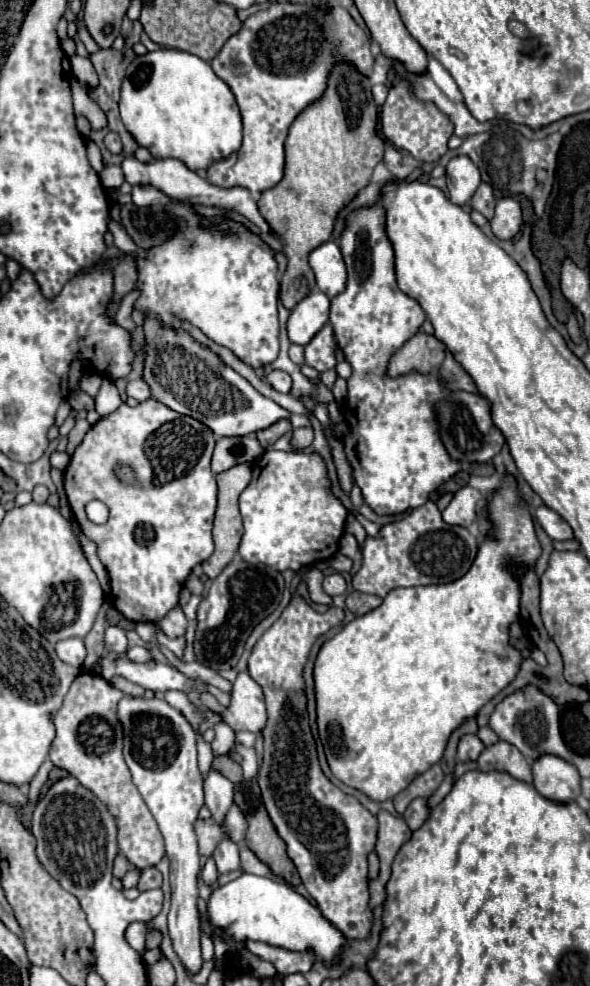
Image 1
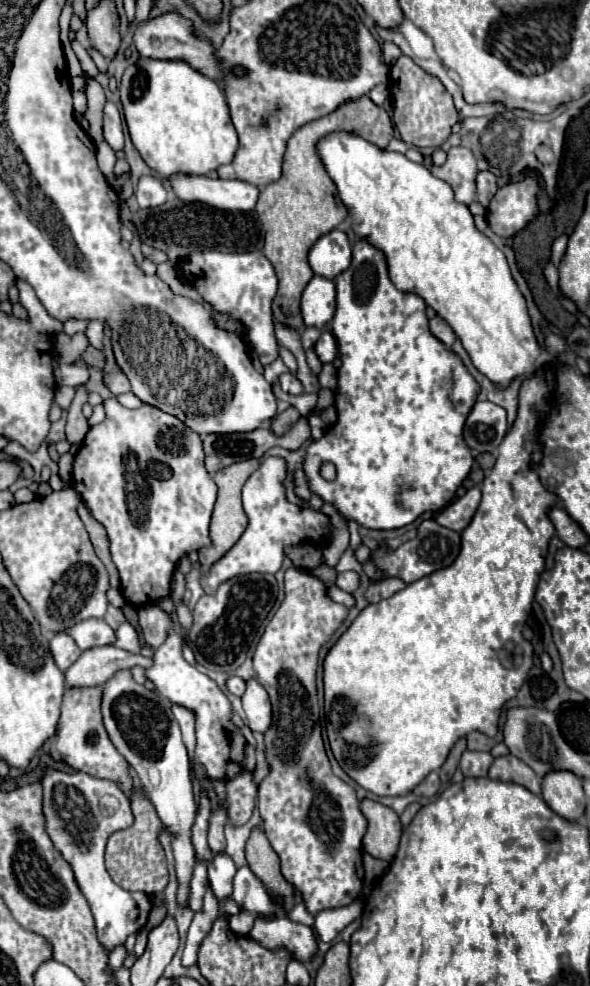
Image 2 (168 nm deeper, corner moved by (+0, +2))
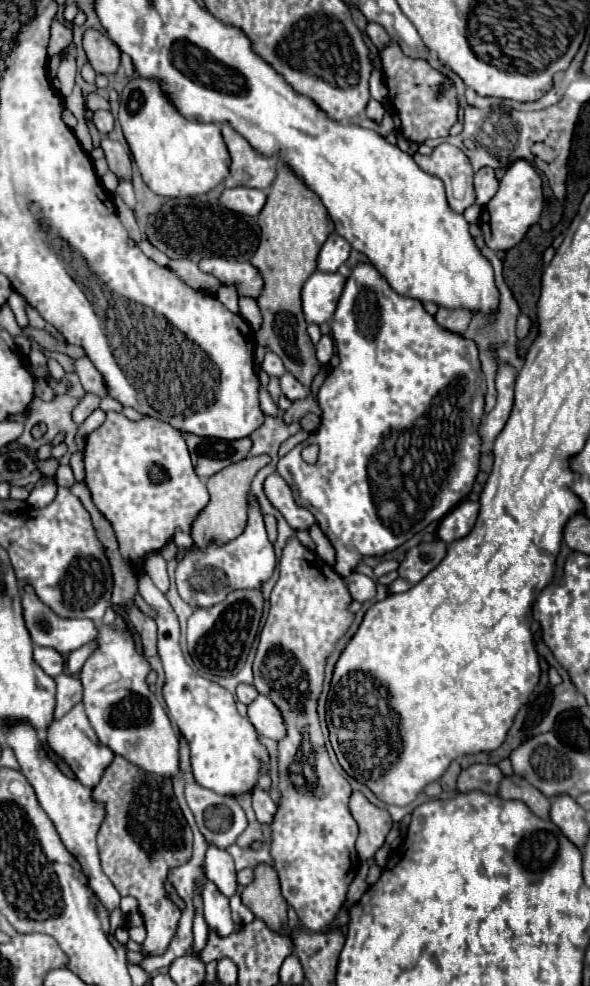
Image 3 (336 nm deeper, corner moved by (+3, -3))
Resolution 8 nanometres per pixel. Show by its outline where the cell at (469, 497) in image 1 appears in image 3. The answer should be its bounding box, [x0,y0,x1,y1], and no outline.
[439,502,479,542]

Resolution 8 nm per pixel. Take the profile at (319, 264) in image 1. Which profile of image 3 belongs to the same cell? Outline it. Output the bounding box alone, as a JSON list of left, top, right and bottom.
[317,232,351,272]

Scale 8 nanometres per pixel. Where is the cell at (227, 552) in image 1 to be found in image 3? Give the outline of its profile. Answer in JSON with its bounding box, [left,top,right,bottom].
[191,456,269,548]

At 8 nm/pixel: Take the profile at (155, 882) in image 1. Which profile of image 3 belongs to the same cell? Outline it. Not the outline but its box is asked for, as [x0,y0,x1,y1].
[93,756,193,956]

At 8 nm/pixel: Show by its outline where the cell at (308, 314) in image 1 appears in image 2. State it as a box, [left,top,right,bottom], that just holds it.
[302,275,336,327]

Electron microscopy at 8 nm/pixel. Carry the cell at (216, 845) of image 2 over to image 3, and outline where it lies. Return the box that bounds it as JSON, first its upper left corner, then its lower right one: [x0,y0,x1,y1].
[205,844,237,898]

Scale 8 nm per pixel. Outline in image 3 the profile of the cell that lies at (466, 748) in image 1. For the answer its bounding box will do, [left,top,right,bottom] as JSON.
[457,764,503,794]

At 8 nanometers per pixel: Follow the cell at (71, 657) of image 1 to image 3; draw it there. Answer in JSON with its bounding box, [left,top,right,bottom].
[33,646,65,676]

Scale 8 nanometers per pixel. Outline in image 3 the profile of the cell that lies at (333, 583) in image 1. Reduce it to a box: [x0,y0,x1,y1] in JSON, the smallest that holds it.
[343,572,375,602]

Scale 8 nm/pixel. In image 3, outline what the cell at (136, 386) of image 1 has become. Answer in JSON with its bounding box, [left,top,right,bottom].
[75,356,109,398]

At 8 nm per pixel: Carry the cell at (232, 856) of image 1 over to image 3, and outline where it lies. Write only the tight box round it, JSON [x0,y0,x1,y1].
[203,880,235,936]

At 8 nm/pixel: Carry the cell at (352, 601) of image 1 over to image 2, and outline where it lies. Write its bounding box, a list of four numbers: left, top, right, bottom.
[366,577,406,603]

